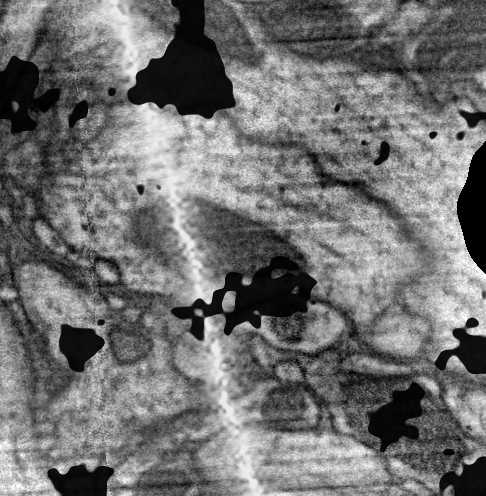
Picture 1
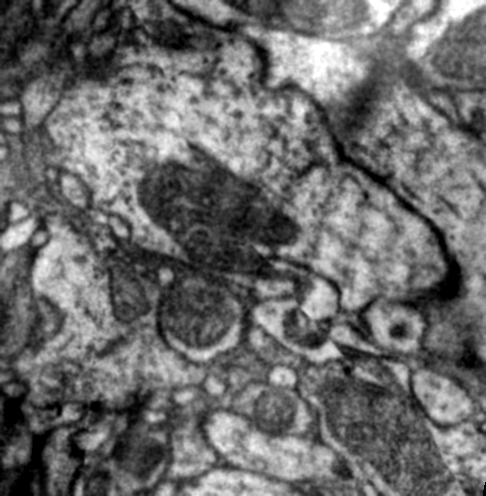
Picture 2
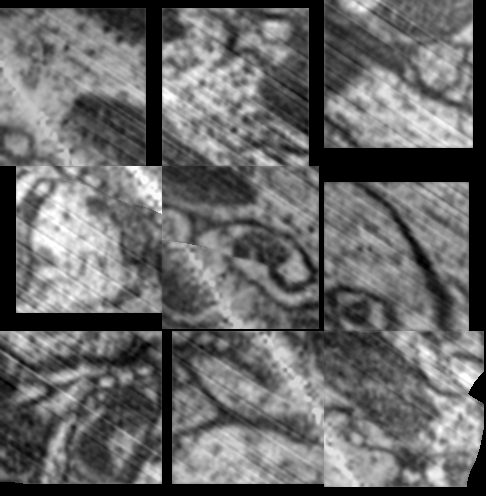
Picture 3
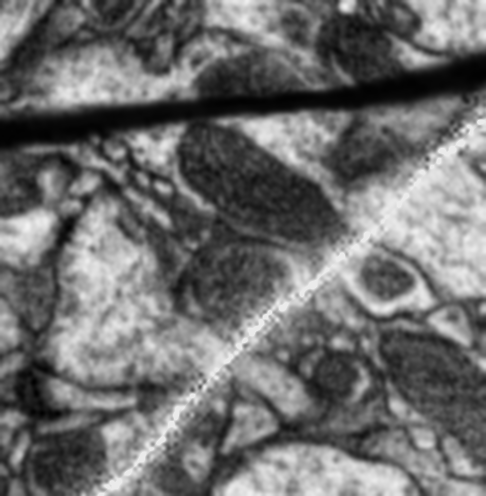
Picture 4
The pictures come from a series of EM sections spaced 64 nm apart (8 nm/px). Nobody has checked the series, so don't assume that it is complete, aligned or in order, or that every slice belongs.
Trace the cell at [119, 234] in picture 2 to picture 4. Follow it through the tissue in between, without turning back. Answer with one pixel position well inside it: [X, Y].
[162, 186]

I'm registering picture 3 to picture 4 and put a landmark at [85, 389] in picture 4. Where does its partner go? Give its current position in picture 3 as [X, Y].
[32, 362]

